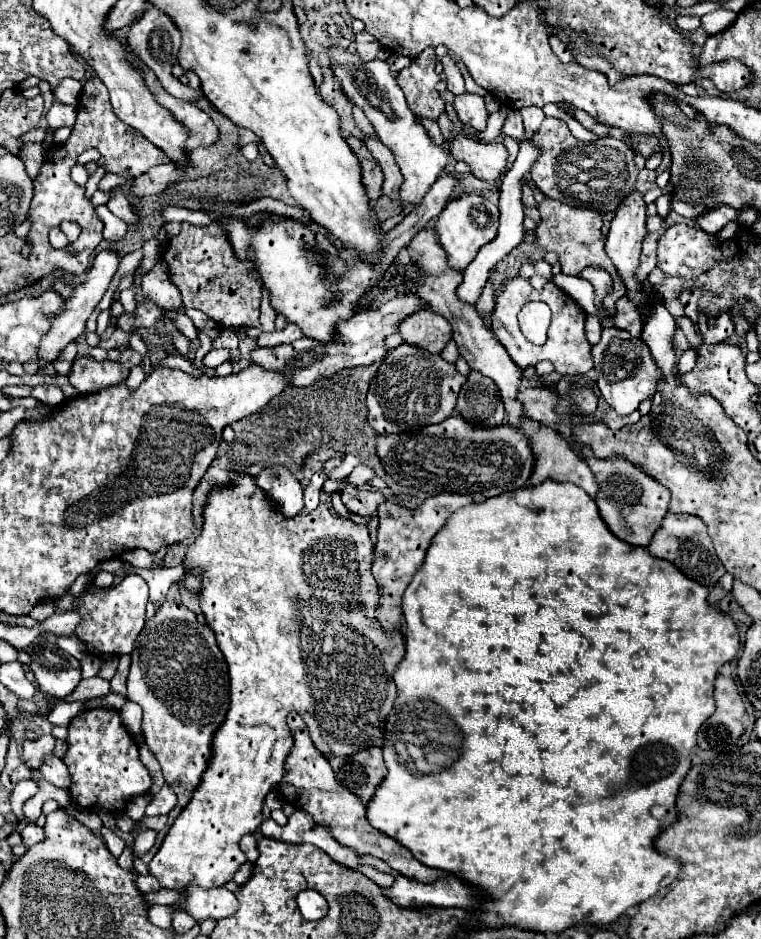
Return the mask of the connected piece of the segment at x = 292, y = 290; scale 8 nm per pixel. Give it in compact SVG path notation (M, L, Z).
M443 173L433 183L421 205L405 215L403 221L385 235L383 255L379 257L379 263L367 263L367 259L359 255L359 251L335 251L333 243L321 229L307 227L291 219L275 223L273 217L269 217L255 229L247 227L247 223L237 217L225 217L219 223L229 231L229 241L241 259L245 259L245 253L253 249L255 269L261 273L261 281L271 293L273 309L285 315L289 323L295 323L305 337L331 339L331 327L335 327L339 319L349 319L357 313L357 303L361 295L385 275L385 271L397 259L399 251L411 241L415 231L423 229L423 225L427 225L433 217L441 213L449 195L455 191L455 185L457 179L447 177L447 173Z

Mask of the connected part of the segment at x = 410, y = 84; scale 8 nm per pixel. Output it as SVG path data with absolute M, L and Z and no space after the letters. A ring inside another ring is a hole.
M429 47L413 63L397 73L397 83L405 93L409 109L419 119L433 119L437 121L439 115L445 111L445 103L435 89L439 75L435 73L435 51Z

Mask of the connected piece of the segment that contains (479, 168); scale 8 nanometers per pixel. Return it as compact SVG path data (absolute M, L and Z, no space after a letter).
M461 133L451 139L449 153L455 161L467 163L477 179L491 183L501 177L507 163L507 149L501 143L473 141Z

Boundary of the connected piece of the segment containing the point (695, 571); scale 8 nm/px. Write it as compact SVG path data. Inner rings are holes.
M669 513L663 519L663 527L655 533L655 539L651 539L647 551L653 557L673 563L683 575L687 575L689 579L695 579L697 583L701 583L705 587L713 587L725 573L725 567L721 565L719 557L715 555L715 549L707 535L705 523L693 515L671 515Z

